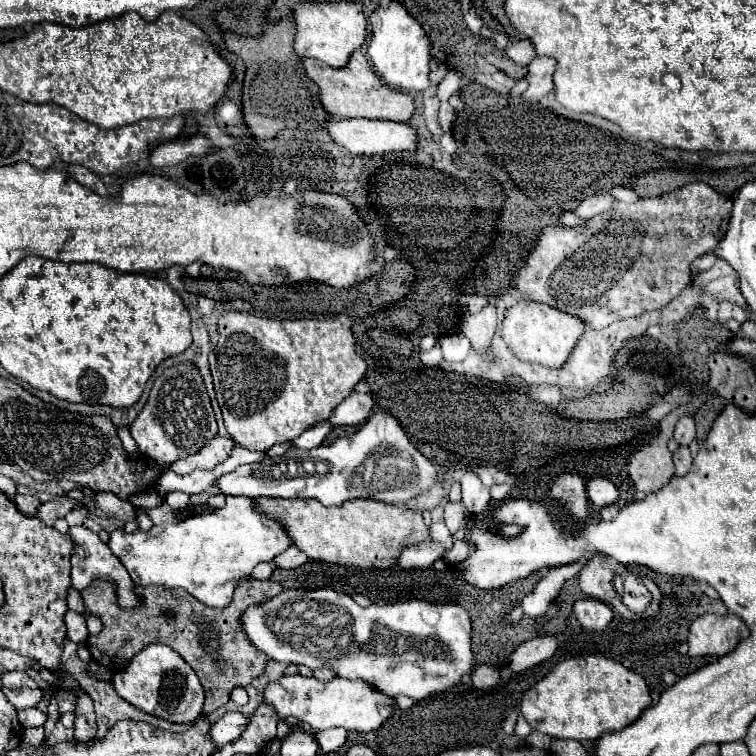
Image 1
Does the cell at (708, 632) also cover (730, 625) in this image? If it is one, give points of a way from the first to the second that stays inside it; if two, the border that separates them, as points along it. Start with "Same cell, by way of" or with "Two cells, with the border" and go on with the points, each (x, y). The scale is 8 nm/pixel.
Same cell, by way of (718, 629)

